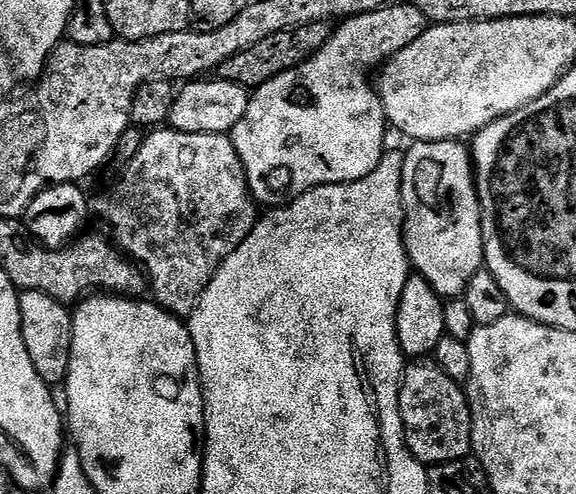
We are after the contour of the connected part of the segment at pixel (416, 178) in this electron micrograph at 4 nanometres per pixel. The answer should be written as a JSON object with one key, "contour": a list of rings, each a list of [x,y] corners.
{"contour":[[[422,140],[411,147],[404,152],[402,166],[404,249],[409,265],[441,298],[463,297],[470,278],[484,268],[482,214],[472,153],[460,140]]]}

